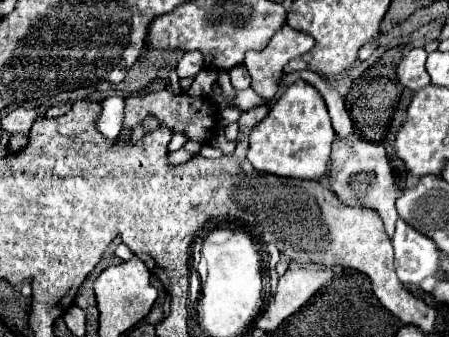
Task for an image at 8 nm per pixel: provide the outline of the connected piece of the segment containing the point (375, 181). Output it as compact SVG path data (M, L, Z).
M357 134L349 138L337 136L337 140L333 142L333 152L331 152L329 184L331 184L331 190L337 194L337 198L343 200L347 206L365 206L365 208L377 210L383 222L387 224L387 232L393 234L395 220L397 220L395 200L401 190L395 186L393 172L391 172L389 158L383 144L361 140Z

